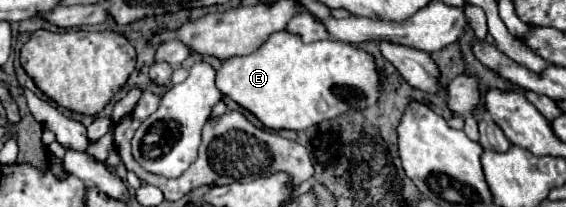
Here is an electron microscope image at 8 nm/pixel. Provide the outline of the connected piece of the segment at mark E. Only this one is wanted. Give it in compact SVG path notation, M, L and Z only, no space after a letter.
M272 33L254 53L232 57L216 71L216 87L220 93L246 111L254 113L264 127L302 131L338 117L348 109L364 109L374 105L380 95L380 71L374 59L350 43L326 39L302 43L292 33Z

